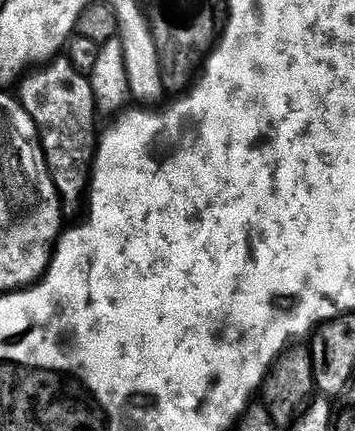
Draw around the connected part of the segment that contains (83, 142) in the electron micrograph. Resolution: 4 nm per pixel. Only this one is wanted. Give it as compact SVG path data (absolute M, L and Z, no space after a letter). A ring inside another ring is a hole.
M52 60L46 67L32 72L18 89L20 88L19 101L23 104L24 111L39 128L39 141L43 144L41 157L46 168L55 165L55 161L59 161L59 165L75 165L75 173L49 173L49 183L55 188L52 189L54 196L59 198L64 214L71 215L78 209L80 212L84 208L85 198L89 192L91 162L97 148L97 132L95 133L97 93L86 76L83 78L69 62L63 60ZM67 193L75 193L75 197L67 201Z

